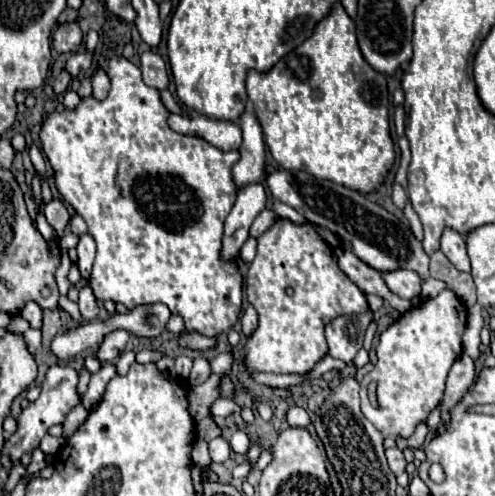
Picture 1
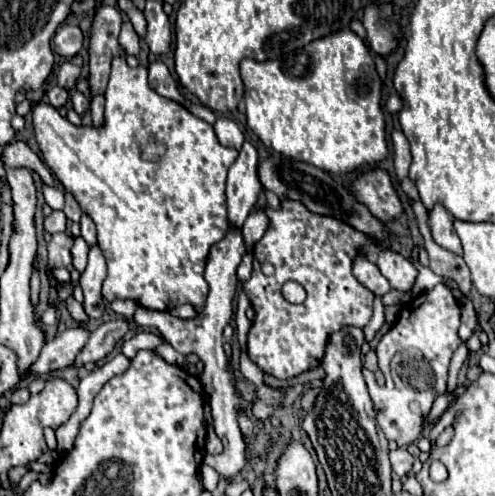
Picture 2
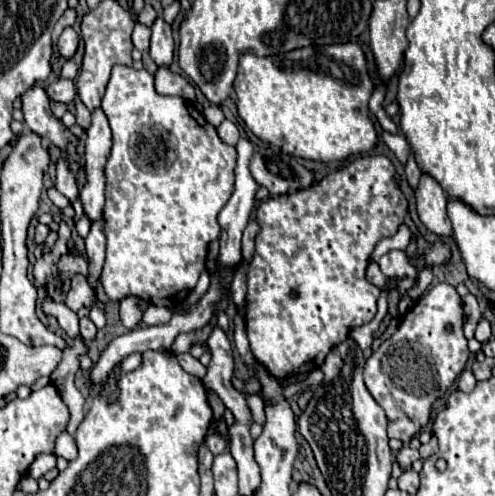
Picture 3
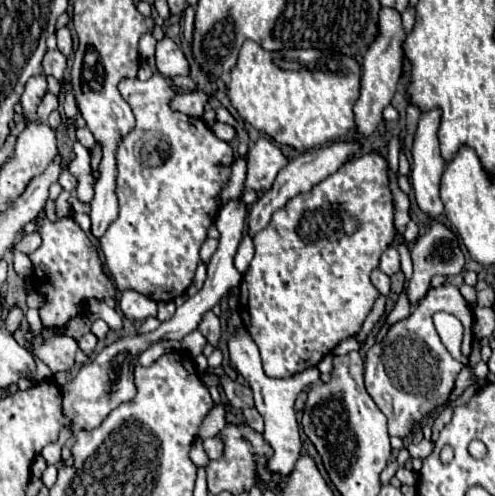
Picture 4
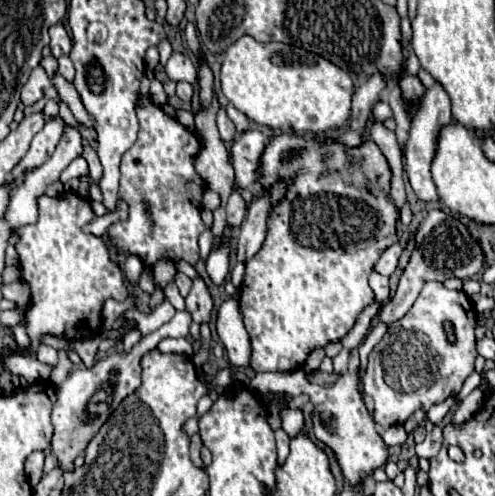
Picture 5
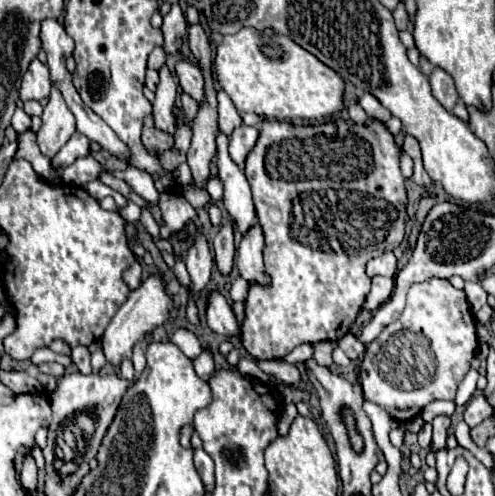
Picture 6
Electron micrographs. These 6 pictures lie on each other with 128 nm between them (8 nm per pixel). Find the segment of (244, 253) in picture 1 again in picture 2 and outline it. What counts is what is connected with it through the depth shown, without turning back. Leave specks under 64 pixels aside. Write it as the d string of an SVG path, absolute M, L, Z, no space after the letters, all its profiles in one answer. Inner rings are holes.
M244 254L242 256L242 262L238 266L238 280L240 282L246 282L250 278L250 272L252 272L252 254Z

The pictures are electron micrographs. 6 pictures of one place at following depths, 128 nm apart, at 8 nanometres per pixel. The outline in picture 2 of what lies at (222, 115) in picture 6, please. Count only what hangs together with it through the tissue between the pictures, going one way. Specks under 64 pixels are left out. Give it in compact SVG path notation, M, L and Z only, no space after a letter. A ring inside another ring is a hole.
M220 116L220 118L216 120L216 124L214 124L214 132L216 132L216 136L218 136L220 144L230 146L230 148L236 148L236 150L240 150L240 148L242 148L244 136L242 136L240 128L238 128L232 120L228 120L228 118L222 118L222 116Z

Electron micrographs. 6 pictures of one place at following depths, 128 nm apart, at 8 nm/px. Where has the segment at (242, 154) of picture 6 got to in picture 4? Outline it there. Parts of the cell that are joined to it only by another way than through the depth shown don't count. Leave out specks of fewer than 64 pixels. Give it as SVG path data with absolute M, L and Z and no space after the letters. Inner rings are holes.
M260 136L248 148L248 174L244 180L244 192L248 190L268 190L276 174L286 166L286 158L280 148L268 138Z

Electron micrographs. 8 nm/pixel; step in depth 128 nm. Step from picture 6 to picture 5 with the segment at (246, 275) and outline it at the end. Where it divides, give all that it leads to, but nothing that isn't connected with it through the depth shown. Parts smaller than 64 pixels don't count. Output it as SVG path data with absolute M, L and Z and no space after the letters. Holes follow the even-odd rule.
M278 182L276 186L272 186L272 196L256 196L248 204L246 220L242 222L240 236L238 236L238 260L240 262L246 264L262 248L264 236L266 236L266 220L270 212L270 202L282 198L284 190L286 186Z

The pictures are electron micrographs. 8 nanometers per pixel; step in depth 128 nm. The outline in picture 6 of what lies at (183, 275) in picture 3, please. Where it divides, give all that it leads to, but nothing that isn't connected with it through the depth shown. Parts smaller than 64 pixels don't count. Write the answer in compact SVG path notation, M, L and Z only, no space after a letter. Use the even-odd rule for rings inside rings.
M148 116L146 122L144 122L142 142L144 142L144 146L146 146L152 154L158 156L160 152L164 152L166 148L170 148L170 146L174 144L174 138L168 136L168 134L164 134L164 132L160 132L160 130L156 130L156 128L154 128L154 122L152 122L152 116Z

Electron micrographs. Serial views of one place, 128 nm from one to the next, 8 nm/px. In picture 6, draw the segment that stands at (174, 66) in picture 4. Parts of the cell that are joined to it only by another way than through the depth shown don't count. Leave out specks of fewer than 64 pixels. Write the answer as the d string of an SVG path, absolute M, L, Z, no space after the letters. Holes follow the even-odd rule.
M180 60L176 64L176 74L182 90L188 92L188 96L192 96L198 104L204 102L204 76L200 76L200 70L194 64Z

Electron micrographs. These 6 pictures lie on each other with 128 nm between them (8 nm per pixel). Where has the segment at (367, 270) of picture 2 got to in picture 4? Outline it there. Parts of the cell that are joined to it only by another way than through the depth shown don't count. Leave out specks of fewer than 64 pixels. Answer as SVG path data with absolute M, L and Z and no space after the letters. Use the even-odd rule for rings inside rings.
M374 270L372 276L370 276L370 280L372 280L372 284L376 286L376 290L378 290L382 296L388 296L388 294L390 294L390 278L388 278L384 272Z

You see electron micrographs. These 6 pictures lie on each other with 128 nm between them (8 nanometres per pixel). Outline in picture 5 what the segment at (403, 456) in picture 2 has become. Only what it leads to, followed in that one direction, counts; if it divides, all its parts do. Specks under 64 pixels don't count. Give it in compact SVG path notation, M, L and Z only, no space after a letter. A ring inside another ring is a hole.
M434 426L428 432L426 440L420 446L416 446L416 454L420 458L432 458L432 456L436 456L440 452L440 448L442 448L442 428Z

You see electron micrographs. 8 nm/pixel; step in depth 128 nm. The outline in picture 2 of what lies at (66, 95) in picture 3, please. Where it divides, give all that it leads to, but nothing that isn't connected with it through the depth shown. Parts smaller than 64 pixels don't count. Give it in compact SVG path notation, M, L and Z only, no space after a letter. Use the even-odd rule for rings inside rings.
M66 62L66 64L62 64L62 68L60 68L60 74L58 74L58 84L60 84L60 88L64 88L64 90L72 90L74 88L74 84L76 84L76 80L78 80L78 76L80 76L80 66L72 66L70 62Z

